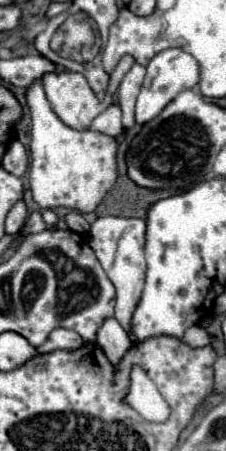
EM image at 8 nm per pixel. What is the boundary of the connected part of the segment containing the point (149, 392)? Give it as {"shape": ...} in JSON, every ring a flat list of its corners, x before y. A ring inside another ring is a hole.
{"shape":[[141,367,131,369,129,391,123,401,147,421,165,421,169,417,167,401]]}

